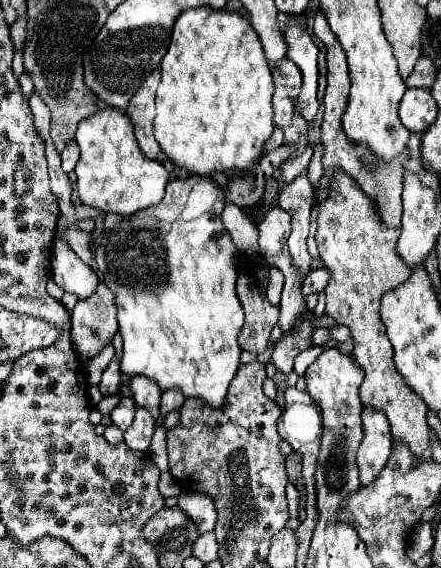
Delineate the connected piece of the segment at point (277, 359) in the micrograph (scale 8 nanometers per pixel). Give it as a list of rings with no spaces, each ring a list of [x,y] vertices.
[[[302,321],[296,329],[294,335],[290,337],[282,337],[276,345],[274,345],[274,351],[272,351],[272,363],[274,367],[280,371],[280,373],[290,373],[292,371],[292,365],[294,365],[294,359],[300,351],[312,347],[310,343],[310,335],[312,331],[318,327],[318,321],[316,323],[310,323],[310,321]]]

